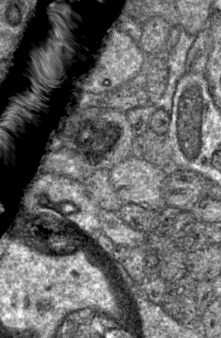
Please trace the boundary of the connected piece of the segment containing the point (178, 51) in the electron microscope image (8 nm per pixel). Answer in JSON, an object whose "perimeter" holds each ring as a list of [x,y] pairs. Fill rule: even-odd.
{"perimeter":[[[173,26],[167,41],[167,50],[169,51],[167,57],[169,72],[167,87],[163,97],[154,104],[156,109],[171,113],[176,86],[180,78],[187,73],[186,59],[195,39],[196,36],[190,35],[181,27]]]}

